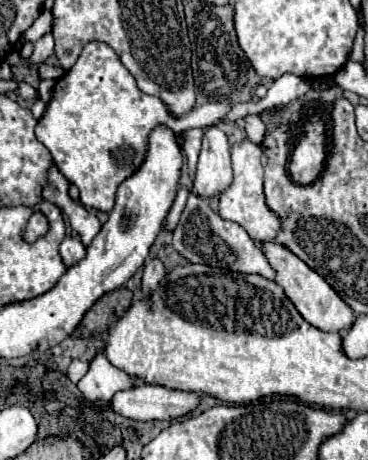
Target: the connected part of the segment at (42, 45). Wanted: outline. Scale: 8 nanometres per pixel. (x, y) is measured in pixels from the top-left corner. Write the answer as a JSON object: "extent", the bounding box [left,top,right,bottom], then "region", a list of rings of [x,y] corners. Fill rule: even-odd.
{"extent":[30,31,54,63],"region":[[[48,31],[42,39],[34,43],[34,53],[30,57],[30,63],[42,63],[52,51],[54,51],[54,39],[52,39],[52,33]]]}

